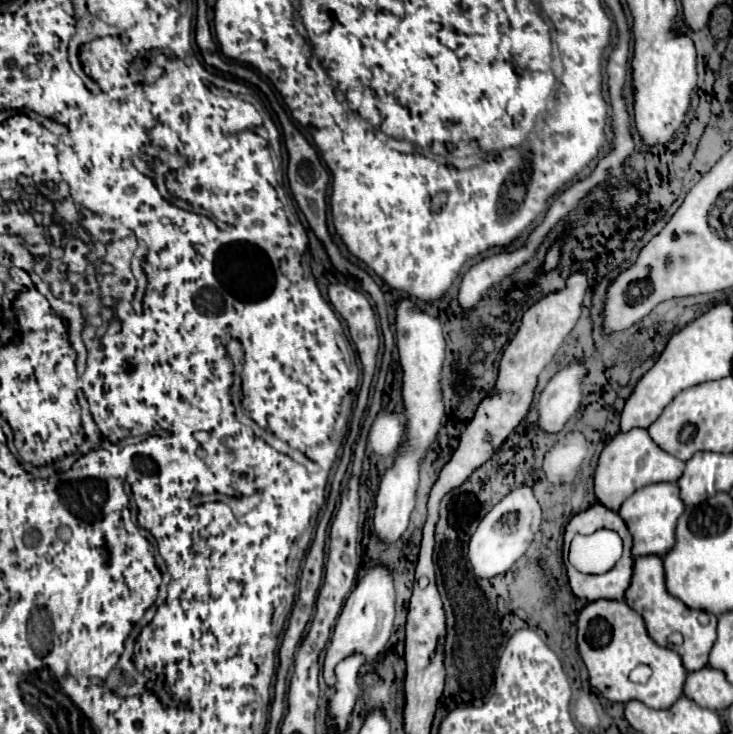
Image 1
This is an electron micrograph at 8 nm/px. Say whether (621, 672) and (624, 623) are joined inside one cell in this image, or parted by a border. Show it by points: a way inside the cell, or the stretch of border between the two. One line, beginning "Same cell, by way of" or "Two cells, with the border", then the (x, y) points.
Same cell, by way of (614, 661)

